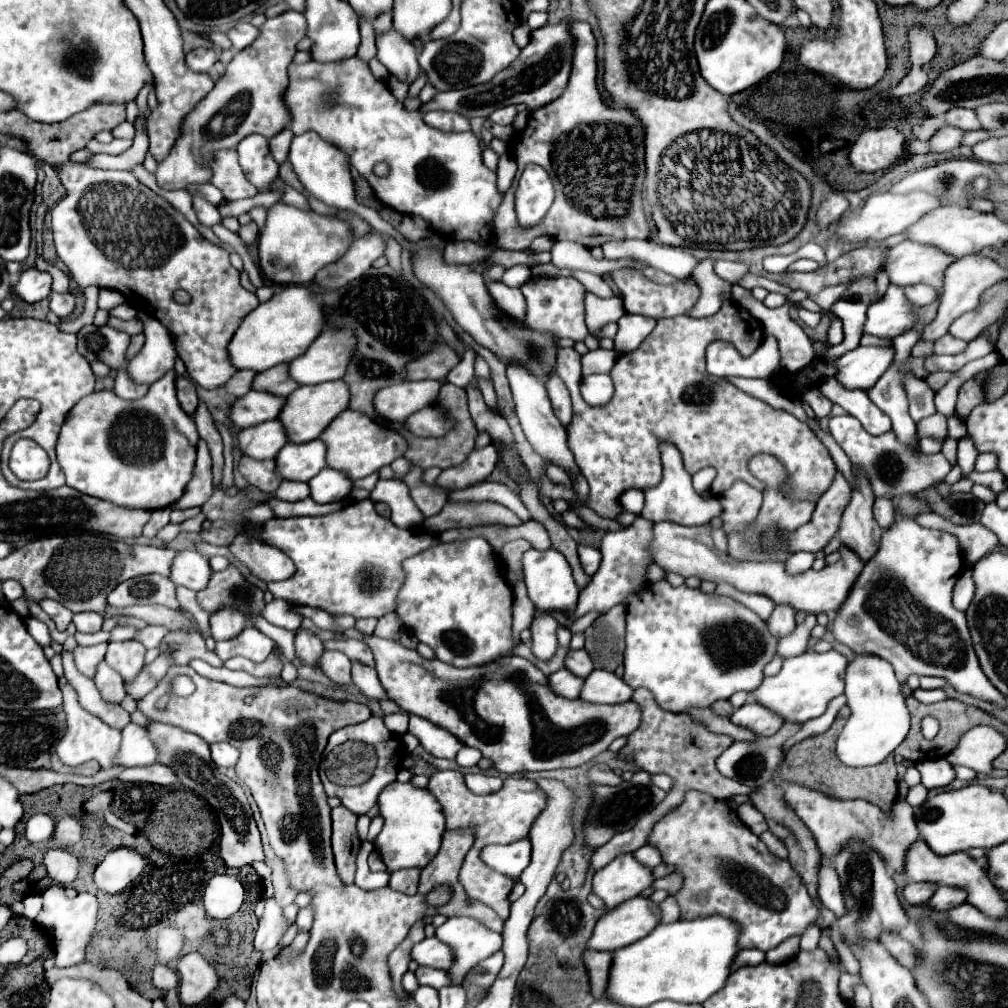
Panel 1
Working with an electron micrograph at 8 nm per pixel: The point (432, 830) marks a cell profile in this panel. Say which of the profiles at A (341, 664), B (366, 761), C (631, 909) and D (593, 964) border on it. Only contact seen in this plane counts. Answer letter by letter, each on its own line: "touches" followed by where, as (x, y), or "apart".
A: apart
B: touches (388, 784)
C: apart
D: apart

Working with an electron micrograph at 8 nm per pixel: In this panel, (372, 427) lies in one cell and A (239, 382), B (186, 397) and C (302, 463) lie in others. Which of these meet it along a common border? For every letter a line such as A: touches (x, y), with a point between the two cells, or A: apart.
A: apart
B: apart
C: touches (326, 450)

